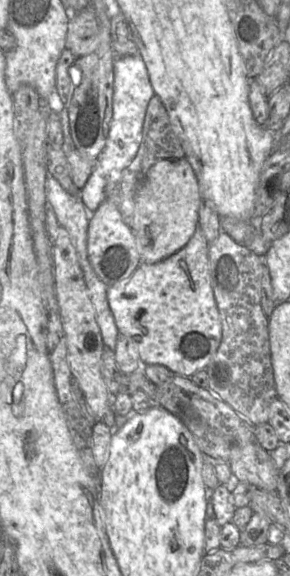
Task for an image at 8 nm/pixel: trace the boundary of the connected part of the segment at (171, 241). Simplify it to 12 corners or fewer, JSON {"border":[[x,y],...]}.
{"border":[[185,157],[139,183],[131,230],[141,263],[179,251],[201,192]]}

